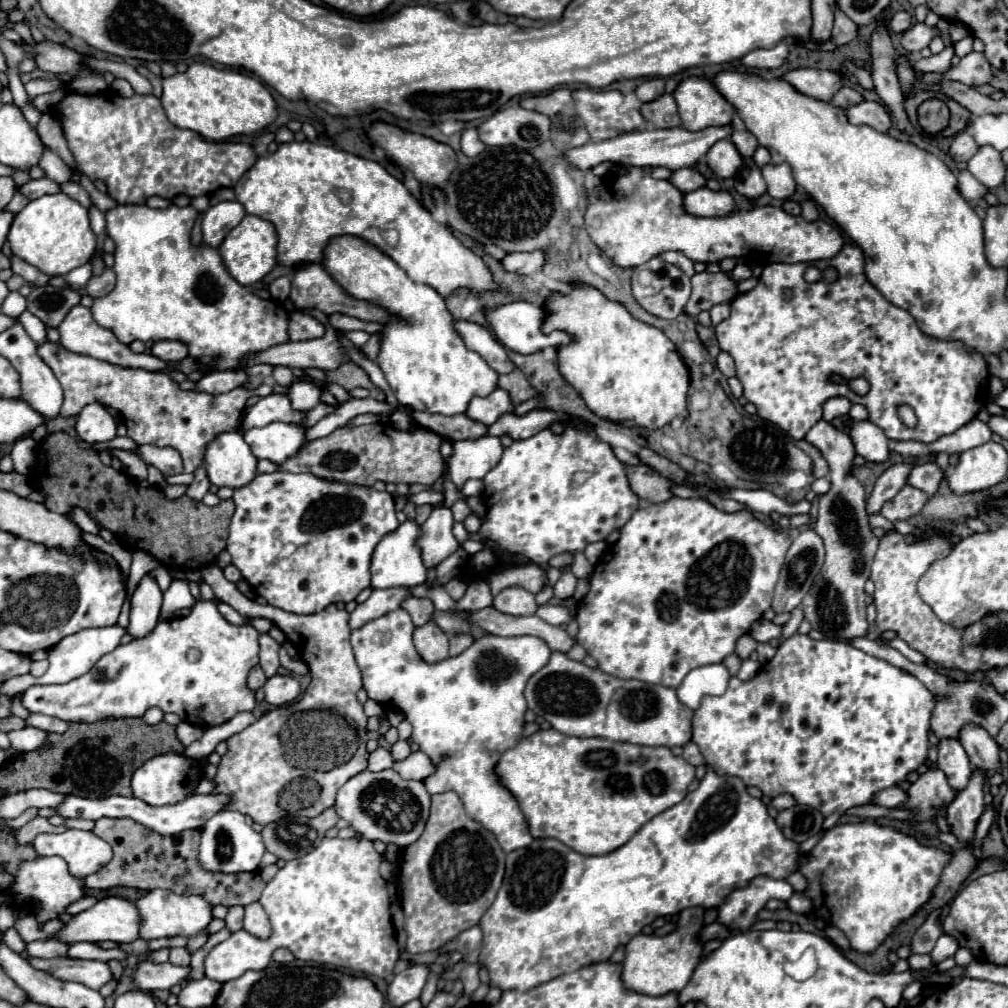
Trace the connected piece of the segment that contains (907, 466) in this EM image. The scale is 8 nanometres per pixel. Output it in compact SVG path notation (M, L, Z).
M897 463L891 465L875 483L875 489L871 497L867 499L867 513L879 513L881 505L889 499L893 499L907 483L907 475L911 473L913 463Z

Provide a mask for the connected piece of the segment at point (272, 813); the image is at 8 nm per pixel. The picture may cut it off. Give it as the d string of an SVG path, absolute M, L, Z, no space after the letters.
M207 565L201 577L211 585L215 597L229 603L243 617L263 617L273 621L289 643L299 643L299 657L307 663L311 683L301 697L301 709L285 705L265 713L253 725L233 735L227 755L215 775L217 789L213 793L229 793L233 801L229 809L249 815L255 823L267 825L283 817L315 817L335 805L339 787L353 775L367 769L367 717L363 705L357 701L361 685L361 671L355 663L349 643L349 613L335 605L319 613L295 615L271 605L259 605L245 597L235 583L223 577L223 569Z

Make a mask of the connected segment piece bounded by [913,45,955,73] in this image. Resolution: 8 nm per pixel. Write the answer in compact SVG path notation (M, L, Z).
M949 45L949 47L945 47L941 53L931 55L929 59L917 59L917 61L913 63L913 67L915 67L915 71L919 71L919 73L947 73L949 67L951 67L951 57L953 57L953 55L955 55L955 51L953 51L953 47Z

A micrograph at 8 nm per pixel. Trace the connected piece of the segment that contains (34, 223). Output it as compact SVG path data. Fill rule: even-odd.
M65 193L43 195L35 201L29 201L25 209L15 215L7 239L13 255L21 257L33 267L39 267L39 271L45 275L67 275L71 269L87 263L97 247L87 209Z

